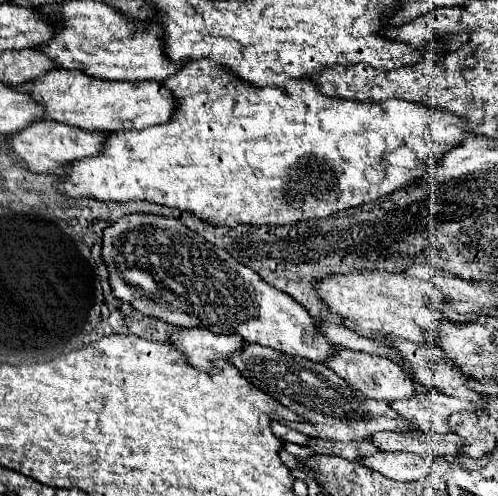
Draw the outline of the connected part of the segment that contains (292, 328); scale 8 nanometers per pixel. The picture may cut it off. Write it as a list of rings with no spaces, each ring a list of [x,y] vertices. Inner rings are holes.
[[[147,214],[123,216],[117,224],[105,228],[103,260],[109,270],[113,294],[147,316],[167,320],[169,324],[177,324],[181,328],[199,326],[211,330],[213,334],[239,334],[249,344],[269,346],[277,352],[303,356],[307,360],[323,364],[333,356],[333,350],[337,350],[333,342],[321,336],[315,318],[311,318],[299,302],[295,302],[285,292],[279,292],[277,288],[265,284],[257,272],[239,264],[223,248],[209,244],[203,236],[189,230],[175,218]]]

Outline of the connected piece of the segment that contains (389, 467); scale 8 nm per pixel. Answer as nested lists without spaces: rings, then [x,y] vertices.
[[[377,452],[375,456],[367,456],[359,460],[371,470],[381,472],[393,480],[421,480],[433,470],[433,456],[415,456],[407,452]]]

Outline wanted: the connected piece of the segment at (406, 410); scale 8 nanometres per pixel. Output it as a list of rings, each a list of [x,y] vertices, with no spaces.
[[[433,392],[433,394],[417,394],[411,400],[397,400],[391,402],[391,406],[405,416],[411,424],[415,424],[419,430],[427,430],[431,428],[434,433],[452,433],[447,425],[447,418],[455,412],[477,412],[481,410],[481,406],[471,404],[471,402],[463,402],[459,398],[449,398],[441,392]]]

